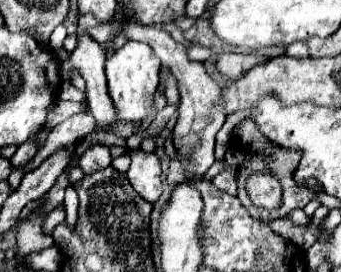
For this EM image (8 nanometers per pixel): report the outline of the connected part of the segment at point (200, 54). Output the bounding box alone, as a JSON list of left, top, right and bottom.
[188,43,212,61]

